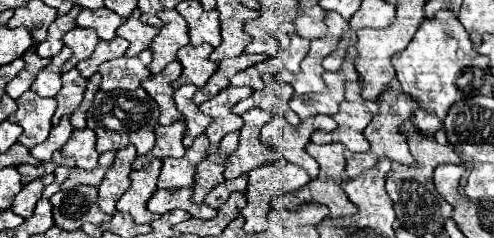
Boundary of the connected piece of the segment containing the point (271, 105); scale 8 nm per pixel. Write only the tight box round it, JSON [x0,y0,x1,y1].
[232,76,300,126]

